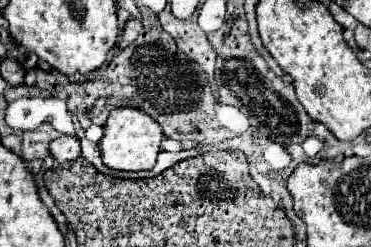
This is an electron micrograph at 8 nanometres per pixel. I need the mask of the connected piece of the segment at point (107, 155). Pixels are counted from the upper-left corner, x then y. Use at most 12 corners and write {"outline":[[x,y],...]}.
{"outline":[[135,108],[111,110],[99,142],[113,170],[153,168],[163,130]]}

